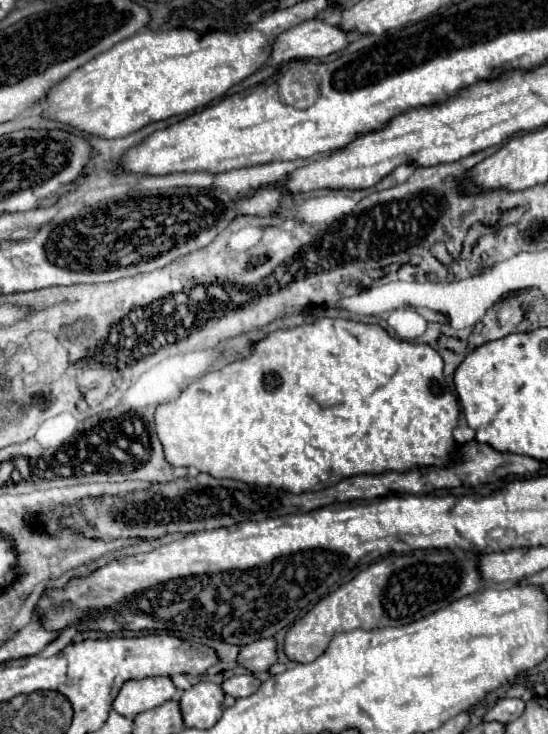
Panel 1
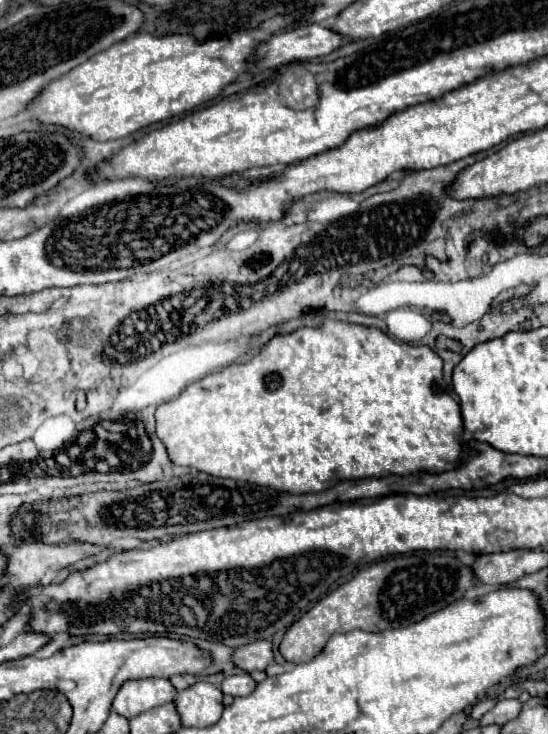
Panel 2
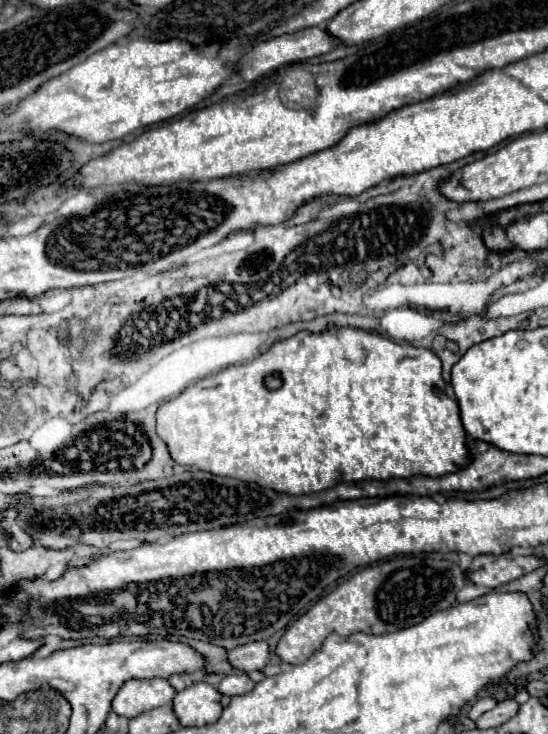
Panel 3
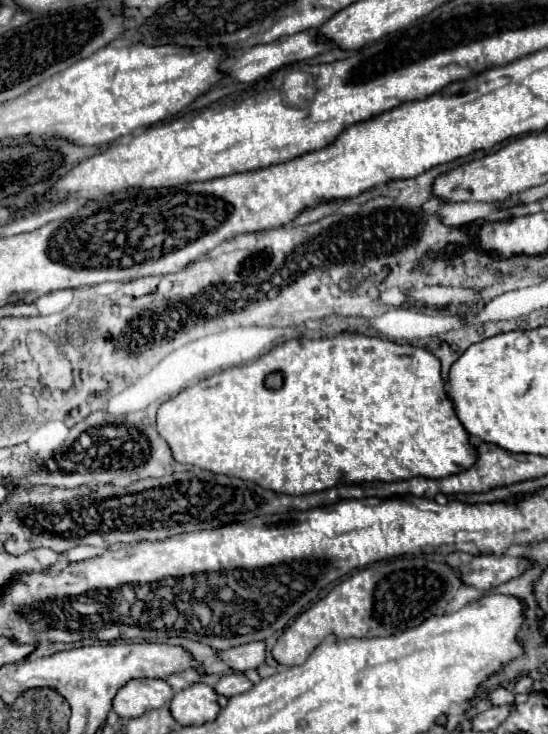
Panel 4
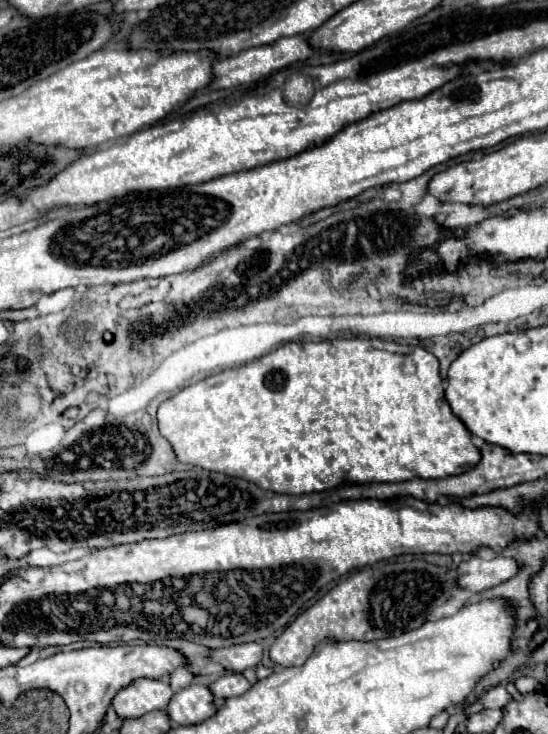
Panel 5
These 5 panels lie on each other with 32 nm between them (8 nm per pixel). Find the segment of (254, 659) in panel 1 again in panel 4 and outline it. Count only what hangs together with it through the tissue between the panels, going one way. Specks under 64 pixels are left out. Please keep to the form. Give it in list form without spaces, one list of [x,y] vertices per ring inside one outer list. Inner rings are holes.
[[[252,642],[252,644],[242,644],[240,648],[228,648],[218,654],[218,660],[222,660],[228,668],[236,672],[246,672],[246,670],[256,670],[260,664],[264,664],[266,656],[266,646],[264,642]]]

